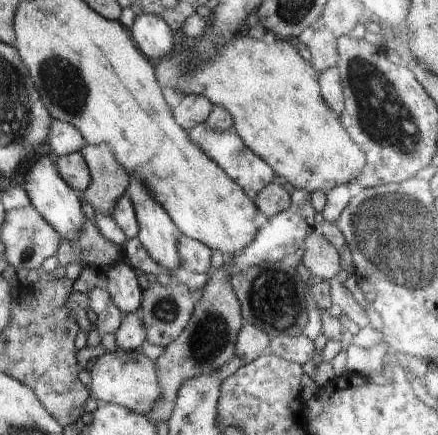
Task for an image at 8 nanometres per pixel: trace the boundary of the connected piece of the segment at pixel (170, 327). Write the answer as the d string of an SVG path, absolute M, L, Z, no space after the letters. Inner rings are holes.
M156 282L142 290L142 294L139 314L146 331L146 341L165 348L179 337L191 319L195 306L194 298L190 295L190 290L180 282L174 282L169 286L161 286Z

